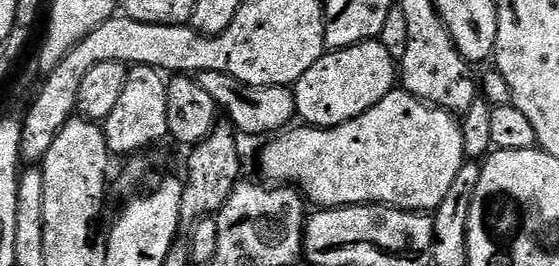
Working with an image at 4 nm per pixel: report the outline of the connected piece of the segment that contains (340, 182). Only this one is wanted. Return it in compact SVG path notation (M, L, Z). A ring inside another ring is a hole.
M402 89L390 91L382 101L373 105L373 109L361 117L353 117L353 121L345 121L345 125L295 125L264 143L267 144L263 147L262 178L275 185L297 185L298 190L319 209L390 205L405 211L431 213L445 201L465 162L460 120L450 111L423 103Z

